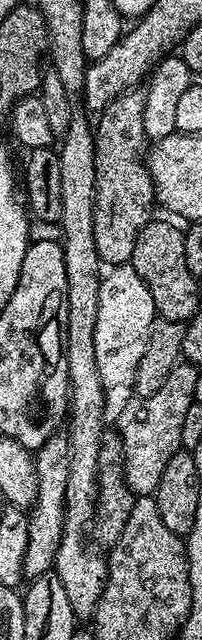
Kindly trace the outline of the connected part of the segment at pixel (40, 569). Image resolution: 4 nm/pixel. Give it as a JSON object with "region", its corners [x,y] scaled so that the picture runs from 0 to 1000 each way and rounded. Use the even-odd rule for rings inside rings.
{"region":[[[322,678],[262,680],[168,711],[188,763],[178,783],[144,794],[149,819],[139,820],[139,858],[119,858],[114,900],[158,906],[223,892],[252,891],[287,853],[307,844],[317,827],[317,802],[327,800],[327,766],[337,764],[337,739],[347,738],[347,688]]]}

